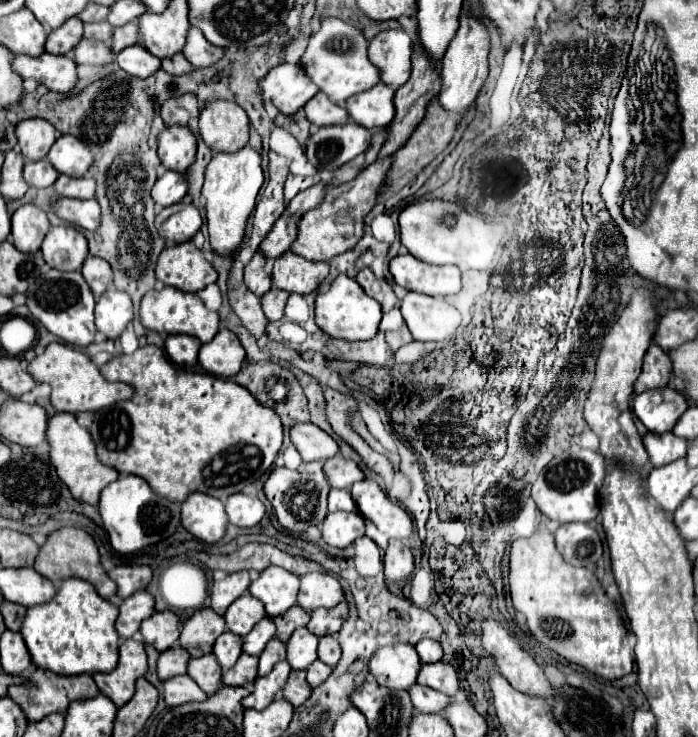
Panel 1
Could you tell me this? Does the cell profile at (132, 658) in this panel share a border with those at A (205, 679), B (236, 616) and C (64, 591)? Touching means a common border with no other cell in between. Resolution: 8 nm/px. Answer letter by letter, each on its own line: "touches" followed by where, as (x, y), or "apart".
A: apart
B: apart
C: touches (113, 668)

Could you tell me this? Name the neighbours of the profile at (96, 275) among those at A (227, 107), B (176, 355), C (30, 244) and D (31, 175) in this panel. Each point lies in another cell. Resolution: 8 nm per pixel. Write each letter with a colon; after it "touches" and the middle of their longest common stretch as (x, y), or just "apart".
A: apart
B: apart
C: apart
D: apart

